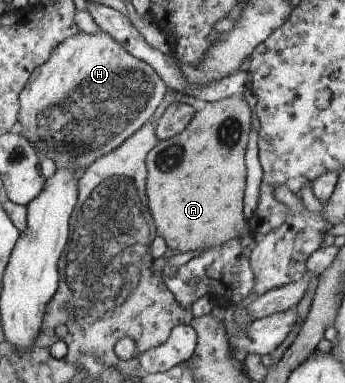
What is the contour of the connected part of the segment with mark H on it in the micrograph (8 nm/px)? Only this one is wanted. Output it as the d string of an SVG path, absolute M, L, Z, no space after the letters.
M100 30L96 34L88 34L81 31L58 45L50 54L49 61L34 70L21 92L19 128L22 135L56 164L57 169L87 170L99 158L122 146L154 116L166 96L166 90L170 88L154 66L130 54L108 32Z

